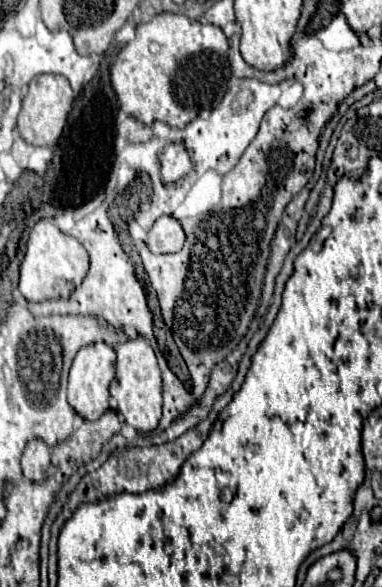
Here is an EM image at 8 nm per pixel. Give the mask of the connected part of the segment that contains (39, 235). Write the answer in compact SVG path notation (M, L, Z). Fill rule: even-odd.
M40 220L28 238L26 256L20 264L20 294L28 302L42 302L52 298L66 298L82 280L86 278L86 272L90 270L90 256L84 250L84 246L72 238L62 234L50 220Z

